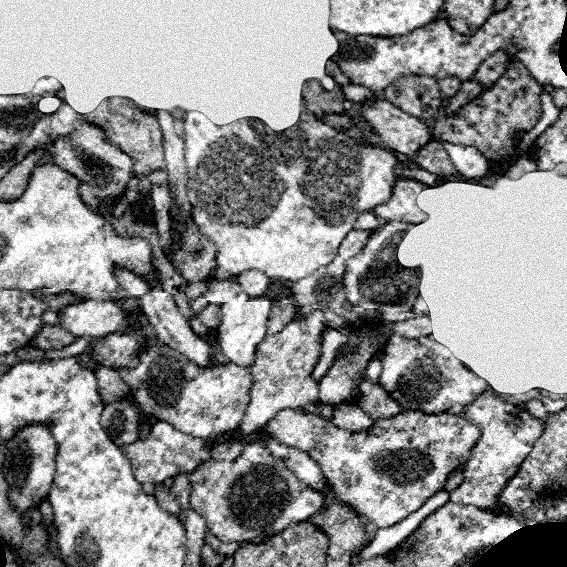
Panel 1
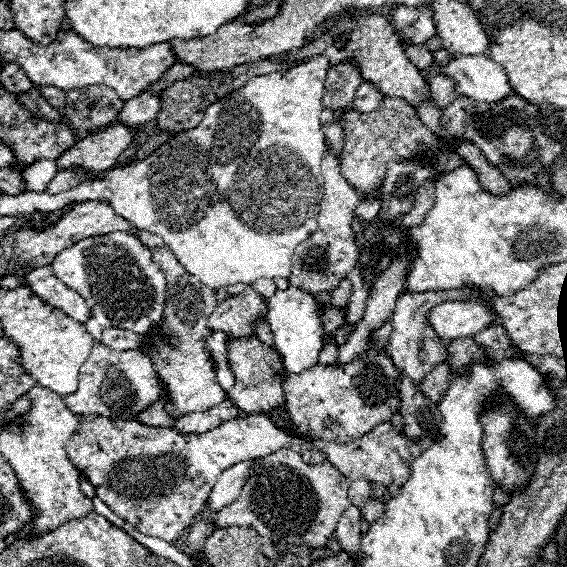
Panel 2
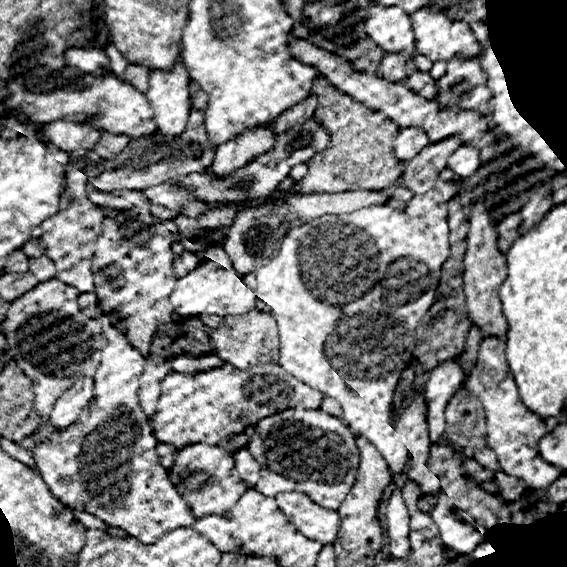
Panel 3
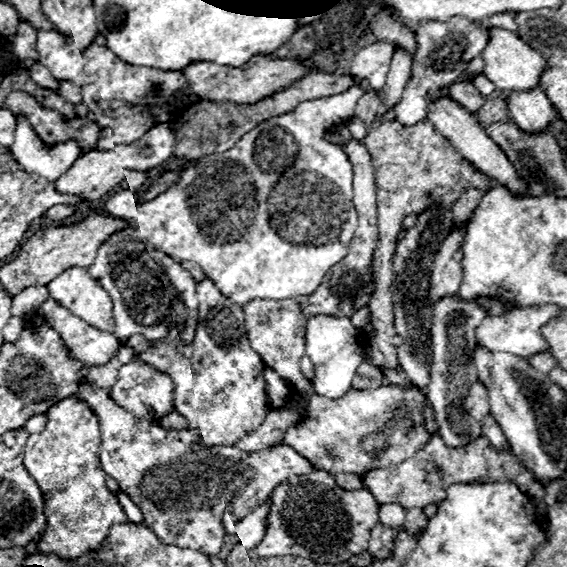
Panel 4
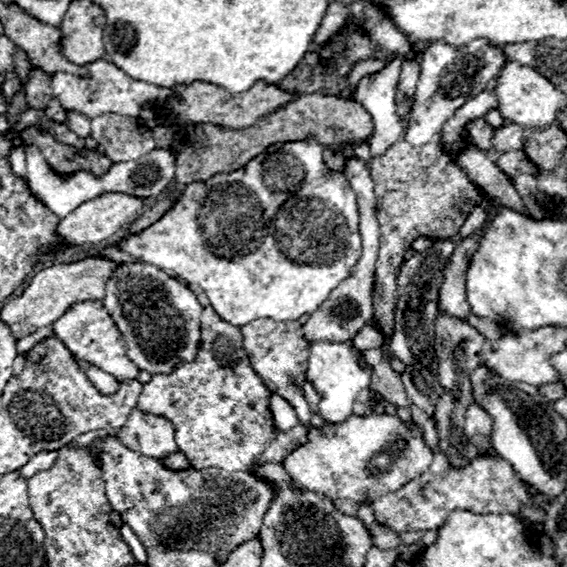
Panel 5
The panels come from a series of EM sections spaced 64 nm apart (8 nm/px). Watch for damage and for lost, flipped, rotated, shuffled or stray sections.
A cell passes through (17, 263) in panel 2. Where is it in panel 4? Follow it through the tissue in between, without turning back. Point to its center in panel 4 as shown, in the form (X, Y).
(53, 250)

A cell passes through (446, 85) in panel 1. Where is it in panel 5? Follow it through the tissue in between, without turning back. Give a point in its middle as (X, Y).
(77, 124)

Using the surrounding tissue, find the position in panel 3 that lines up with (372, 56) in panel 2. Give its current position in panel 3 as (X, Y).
(444, 135)

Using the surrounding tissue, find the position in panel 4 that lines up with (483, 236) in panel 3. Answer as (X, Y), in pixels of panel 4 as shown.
(297, 64)

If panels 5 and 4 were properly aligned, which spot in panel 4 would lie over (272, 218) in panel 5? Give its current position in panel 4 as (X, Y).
(267, 195)

